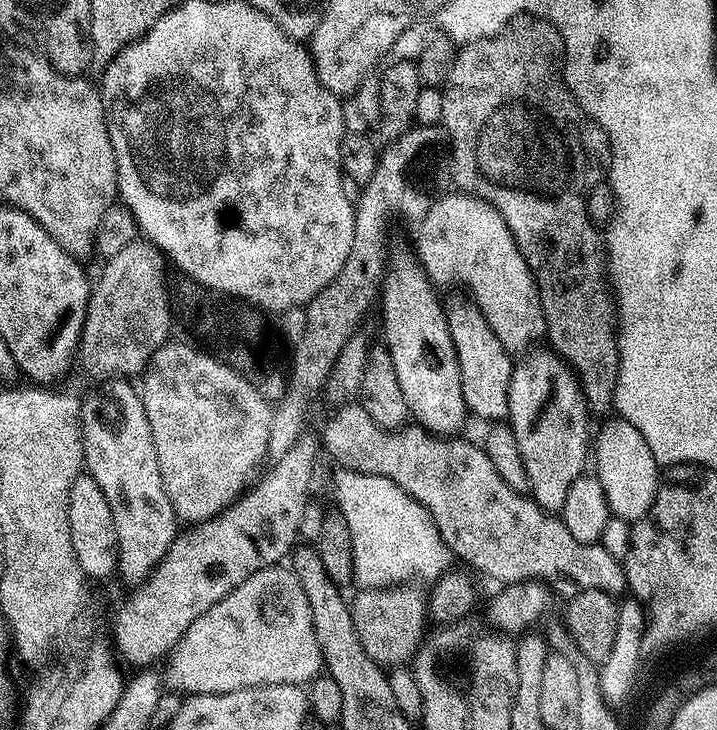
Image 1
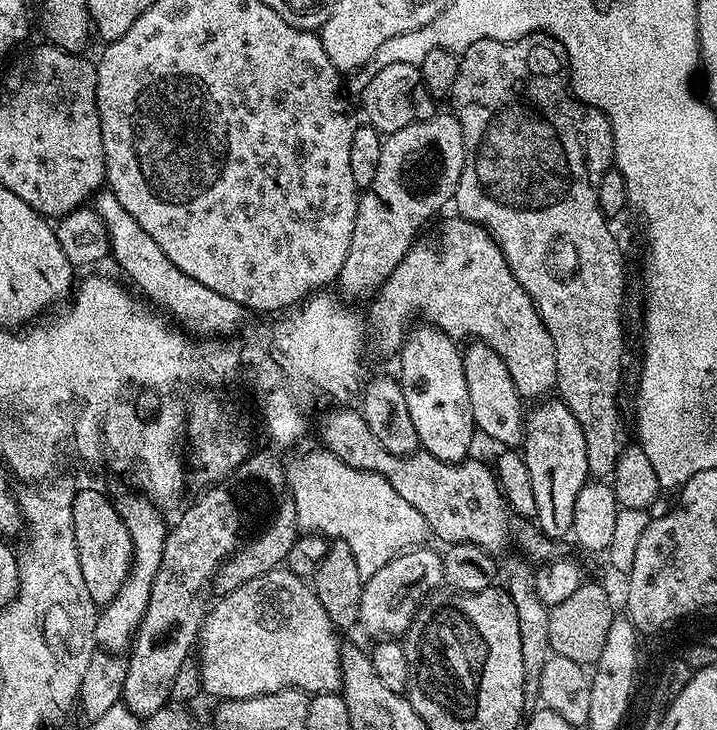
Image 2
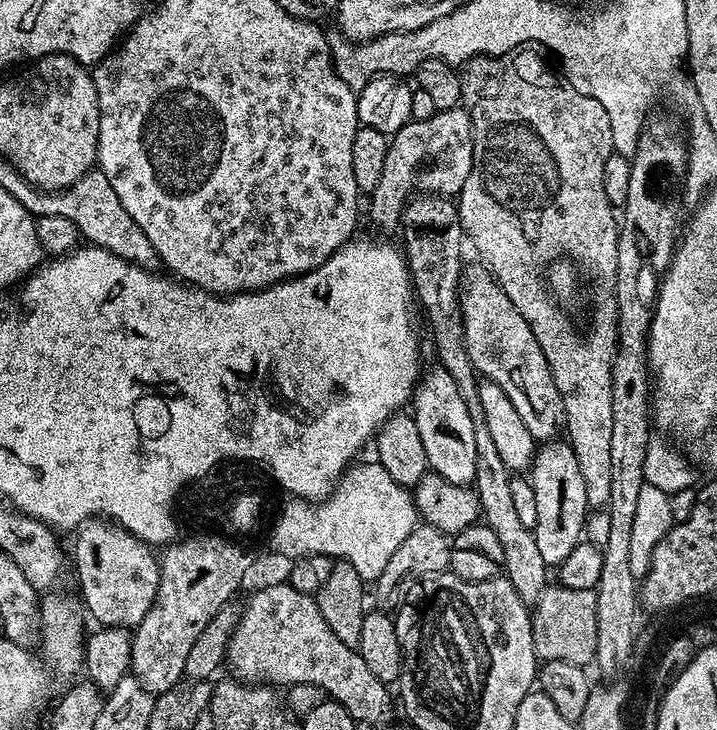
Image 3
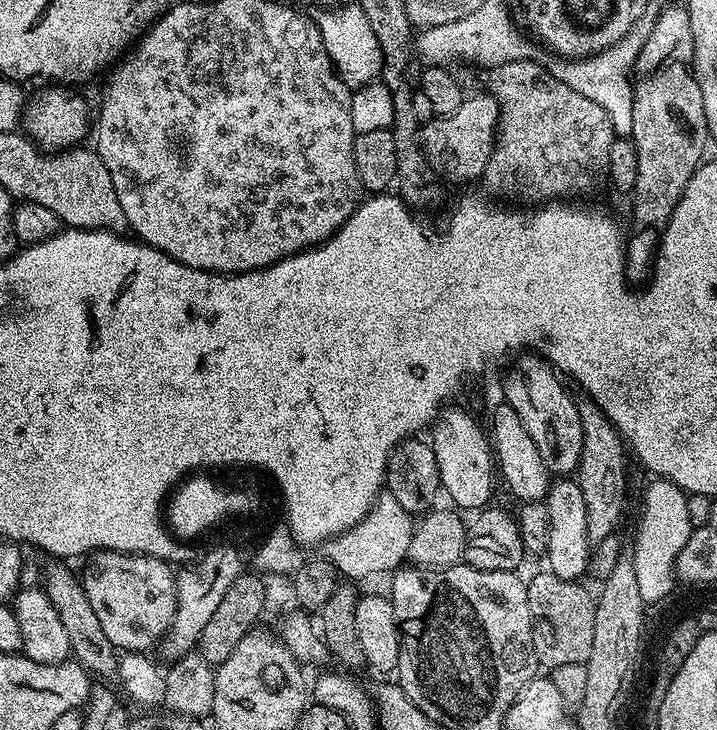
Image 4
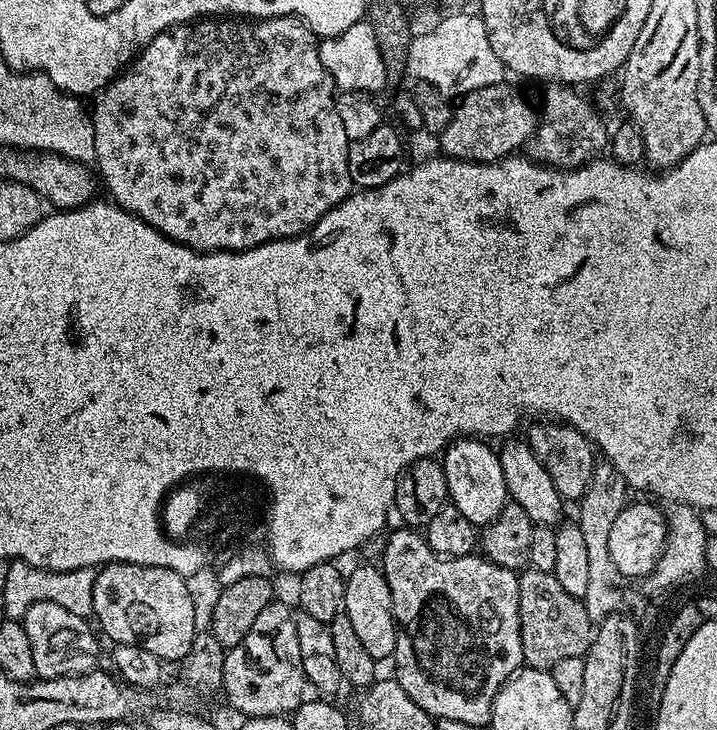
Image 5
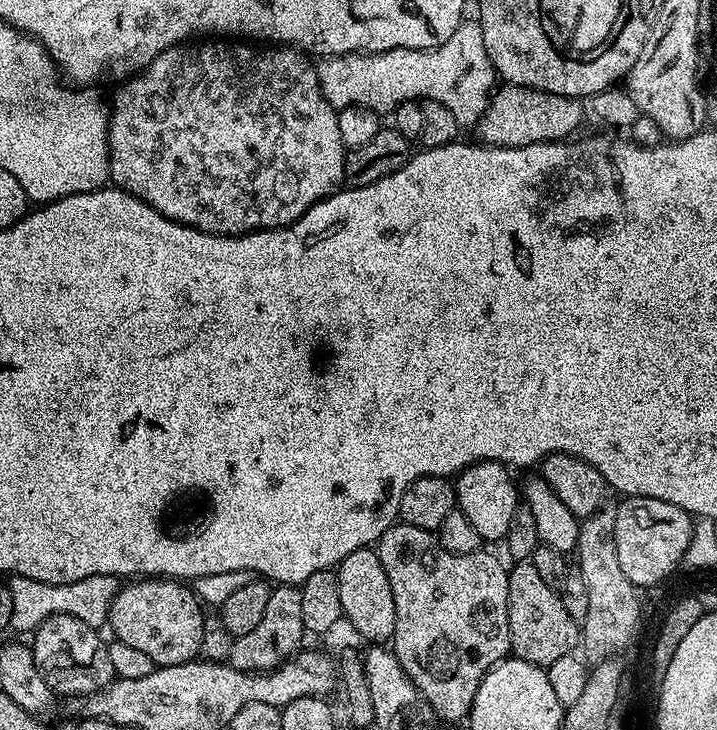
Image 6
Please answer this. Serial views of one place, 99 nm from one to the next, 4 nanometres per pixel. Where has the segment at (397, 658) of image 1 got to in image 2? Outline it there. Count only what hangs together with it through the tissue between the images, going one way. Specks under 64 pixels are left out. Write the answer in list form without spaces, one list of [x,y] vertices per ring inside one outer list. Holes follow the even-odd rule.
[[[428,547],[409,548],[365,579],[359,627],[365,628],[372,638],[403,637],[418,615],[416,607],[429,599],[428,591],[444,584],[444,557]]]

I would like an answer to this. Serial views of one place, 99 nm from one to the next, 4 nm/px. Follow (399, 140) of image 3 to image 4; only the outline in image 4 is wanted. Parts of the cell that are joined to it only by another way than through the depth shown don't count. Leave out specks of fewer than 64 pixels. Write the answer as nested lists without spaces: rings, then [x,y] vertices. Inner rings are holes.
[[[481,94],[481,96],[469,95],[462,102],[462,106],[458,106],[458,110],[453,116],[433,118],[423,125],[422,131],[419,133],[419,141],[432,168],[441,177],[444,175],[448,180],[479,181],[486,170],[486,162],[490,162],[492,141],[496,138],[496,125],[499,122],[500,107],[494,97],[487,94]]]

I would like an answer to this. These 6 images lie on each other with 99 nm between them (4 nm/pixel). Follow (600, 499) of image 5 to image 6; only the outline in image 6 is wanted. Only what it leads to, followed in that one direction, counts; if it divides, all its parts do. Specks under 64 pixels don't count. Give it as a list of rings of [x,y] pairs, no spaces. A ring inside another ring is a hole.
[[[605,506],[599,512],[580,520],[580,533],[576,543],[575,559],[580,559],[578,574],[586,582],[586,594],[590,596],[590,610],[582,621],[582,652],[589,661],[599,662],[615,657],[629,647],[636,625],[636,596],[634,584],[618,563],[618,546],[614,546],[614,518],[616,509]]]

